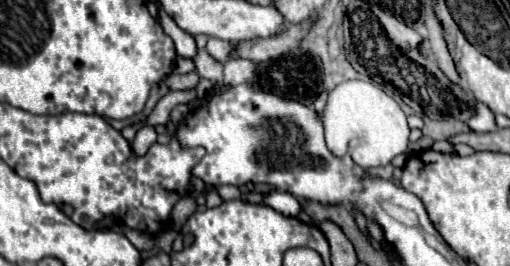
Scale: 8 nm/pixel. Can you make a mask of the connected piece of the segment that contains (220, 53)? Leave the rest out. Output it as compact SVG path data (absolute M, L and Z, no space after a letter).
M210 38L208 40L208 54L214 56L218 62L226 62L228 60L228 48L232 48L232 42L224 42L224 40L218 40L218 38Z

